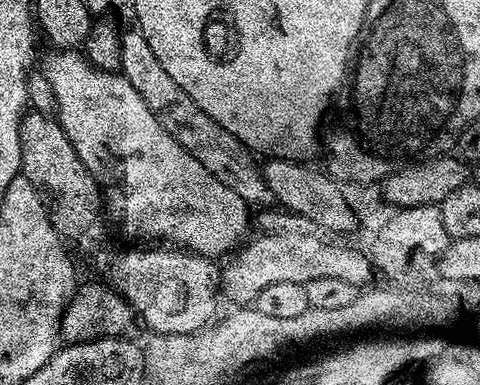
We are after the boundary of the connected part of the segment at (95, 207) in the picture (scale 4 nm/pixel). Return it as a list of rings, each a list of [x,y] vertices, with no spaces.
[[[25,111],[20,118],[17,140],[20,143],[20,172],[35,188],[40,189],[46,201],[48,214],[52,218],[52,225],[69,245],[77,244],[84,252],[94,251],[96,243],[100,240],[100,216],[102,220],[100,189],[96,187],[96,180],[93,179],[90,170],[86,170],[86,166],[78,158],[70,138],[66,138],[60,121],[47,112]]]

